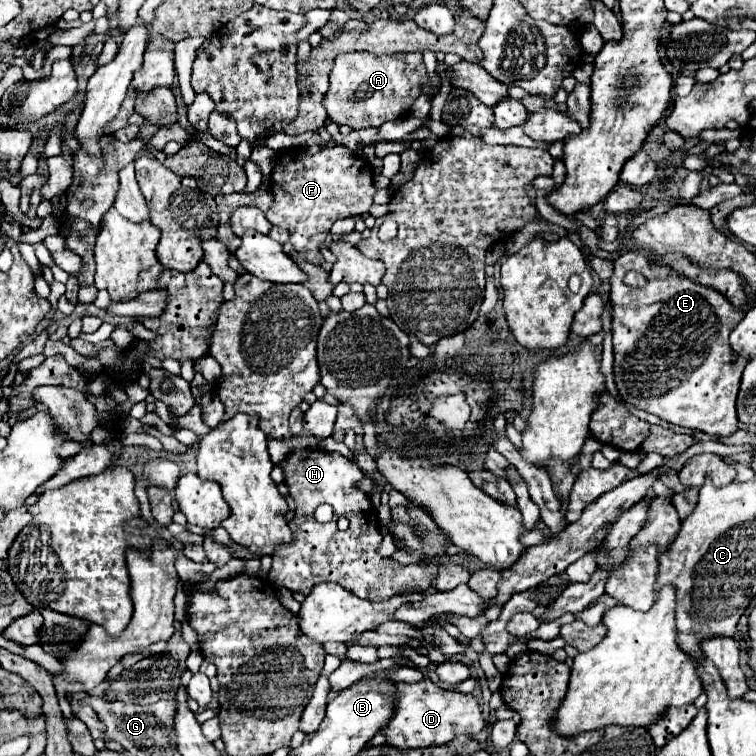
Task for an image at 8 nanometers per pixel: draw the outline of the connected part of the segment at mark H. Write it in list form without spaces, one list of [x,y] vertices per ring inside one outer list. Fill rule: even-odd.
[[[295,449],[285,457],[285,461],[279,463],[279,467],[283,469],[285,485],[295,501],[295,517],[289,521],[293,543],[283,543],[273,553],[273,567],[269,571],[269,581],[273,585],[307,595],[317,583],[335,581],[349,587],[361,599],[389,599],[401,591],[423,591],[431,587],[431,581],[437,577],[435,561],[421,565],[399,565],[393,559],[383,559],[375,553],[383,537],[379,533],[369,495],[355,487],[365,477],[357,463],[341,453]],[[321,503],[329,503],[333,507],[333,521],[317,523],[313,519],[313,511]],[[339,515],[349,519],[351,525],[347,531],[337,529]]]

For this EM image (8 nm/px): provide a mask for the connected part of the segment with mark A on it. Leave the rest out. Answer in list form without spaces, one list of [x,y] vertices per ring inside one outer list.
[[[341,53],[335,59],[335,65],[329,75],[325,109],[329,119],[339,125],[349,125],[353,129],[379,127],[385,121],[409,115],[413,101],[421,95],[423,83],[429,83],[429,77],[425,73],[421,53]]]

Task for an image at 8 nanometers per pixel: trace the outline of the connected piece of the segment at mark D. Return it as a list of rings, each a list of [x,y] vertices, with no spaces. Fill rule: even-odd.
[[[423,679],[417,685],[397,683],[401,687],[401,699],[397,699],[397,713],[383,729],[387,743],[399,749],[445,745],[457,735],[479,735],[485,729],[485,719],[475,697],[461,695],[457,691],[445,691],[431,679]]]

